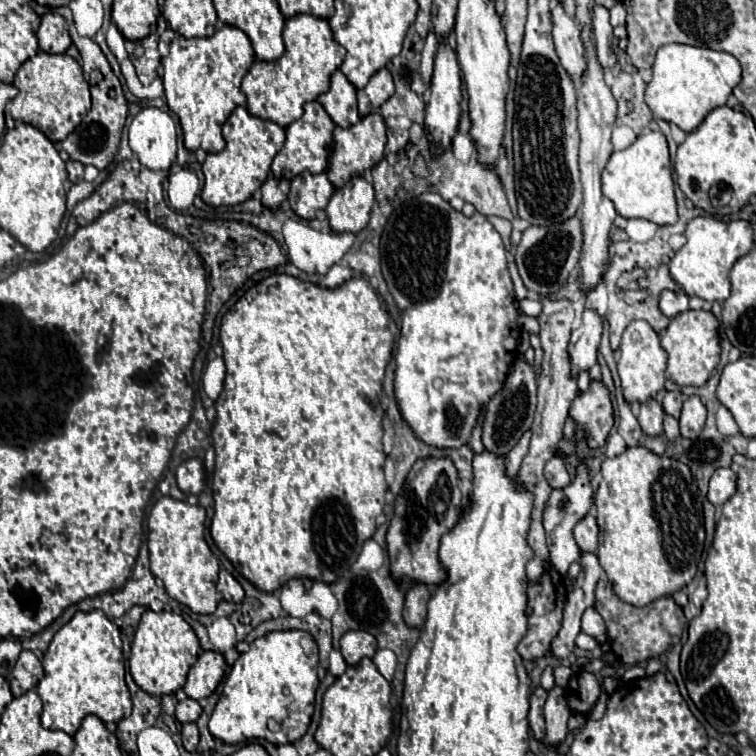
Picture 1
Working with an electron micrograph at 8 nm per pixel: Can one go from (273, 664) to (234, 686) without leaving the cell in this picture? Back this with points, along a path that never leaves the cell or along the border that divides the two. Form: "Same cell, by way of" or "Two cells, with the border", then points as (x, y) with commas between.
Same cell, by way of (235, 680)

